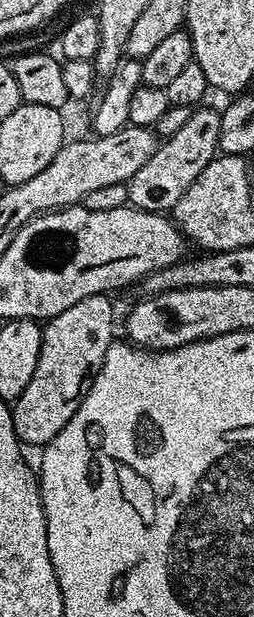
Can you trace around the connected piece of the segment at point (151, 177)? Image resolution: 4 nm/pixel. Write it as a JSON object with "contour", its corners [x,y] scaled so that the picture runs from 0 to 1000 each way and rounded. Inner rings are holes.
{"contour":[[[783,173],[756,182],[752,191],[677,222],[654,224],[614,240],[610,250],[524,284],[500,300],[512,331],[579,345],[654,347],[736,314],[736,305],[807,277],[823,263],[850,259],[862,248],[870,219],[866,178]]]}

